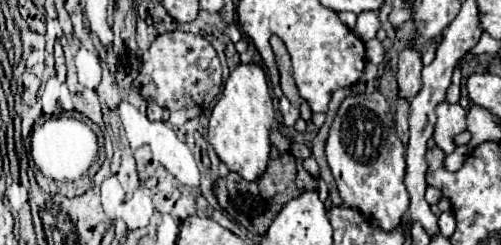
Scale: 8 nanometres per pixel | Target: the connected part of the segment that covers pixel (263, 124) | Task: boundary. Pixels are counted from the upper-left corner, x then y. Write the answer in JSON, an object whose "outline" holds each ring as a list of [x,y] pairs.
{"outline":[[[239,64],[227,78],[225,88],[213,108],[209,120],[209,142],[219,160],[247,182],[257,180],[267,168],[271,152],[269,130],[273,116],[275,112],[265,72],[255,64]]]}

